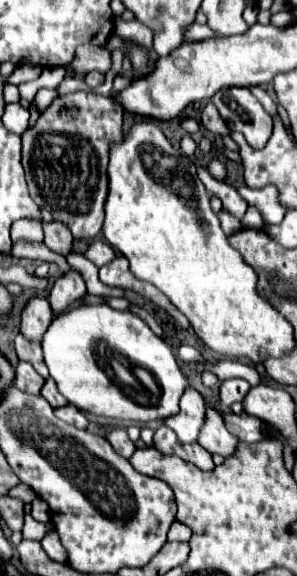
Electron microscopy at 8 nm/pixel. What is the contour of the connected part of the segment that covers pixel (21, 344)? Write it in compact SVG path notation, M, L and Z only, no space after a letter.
M22 335L16 337L16 355L20 361L26 361L30 363L44 379L48 379L48 367L42 359L42 349L38 343L32 343L28 339L24 339Z

